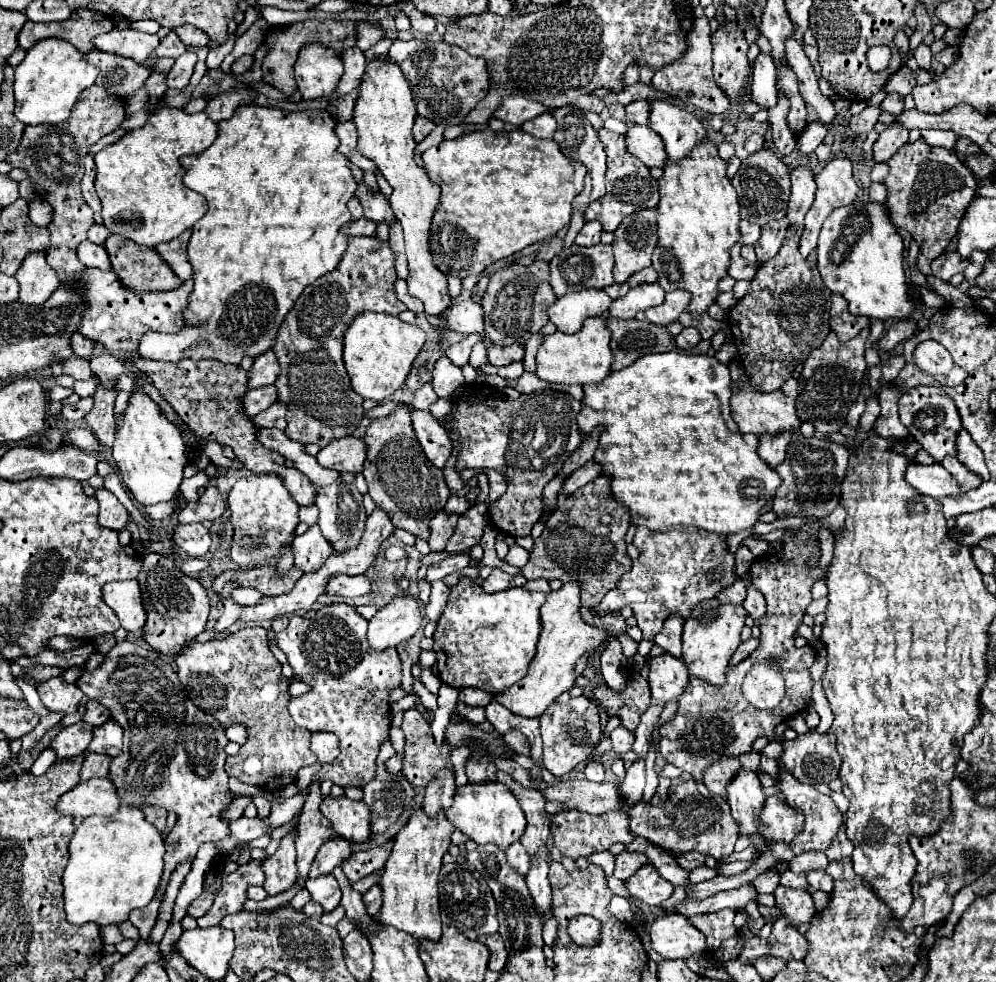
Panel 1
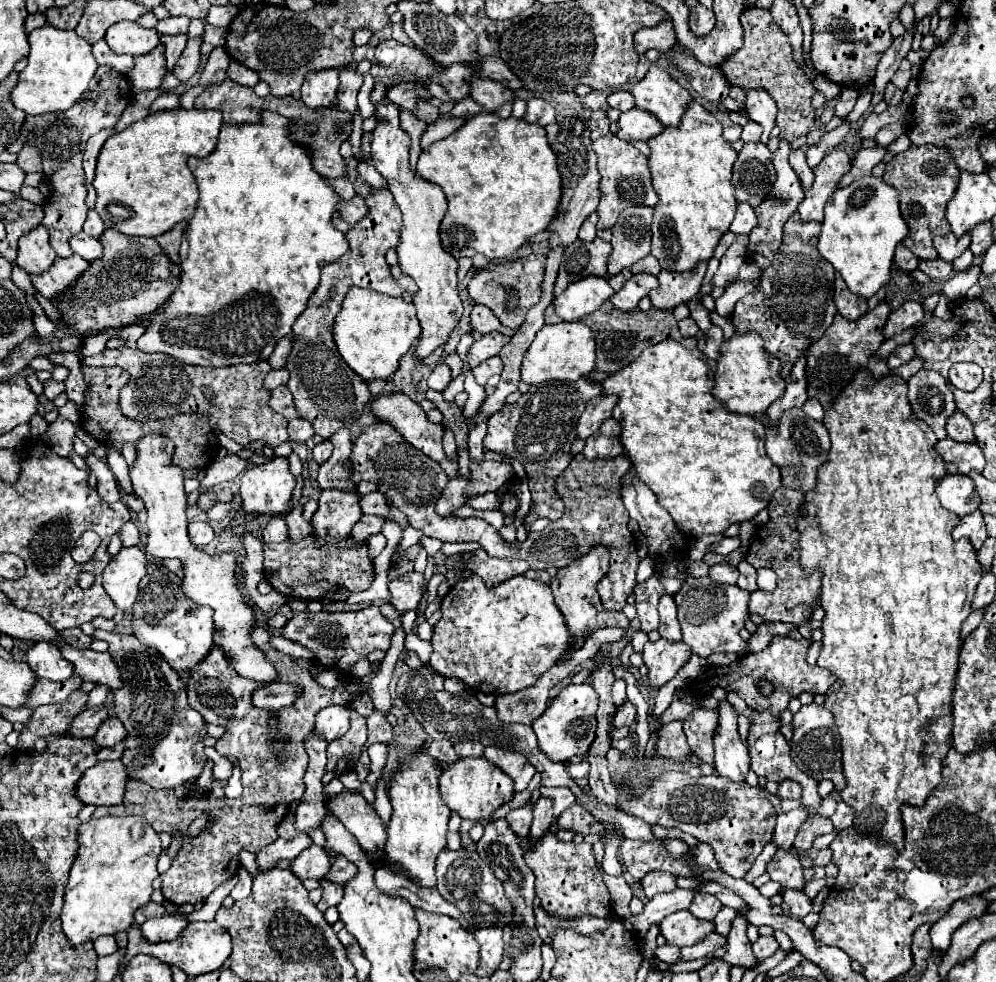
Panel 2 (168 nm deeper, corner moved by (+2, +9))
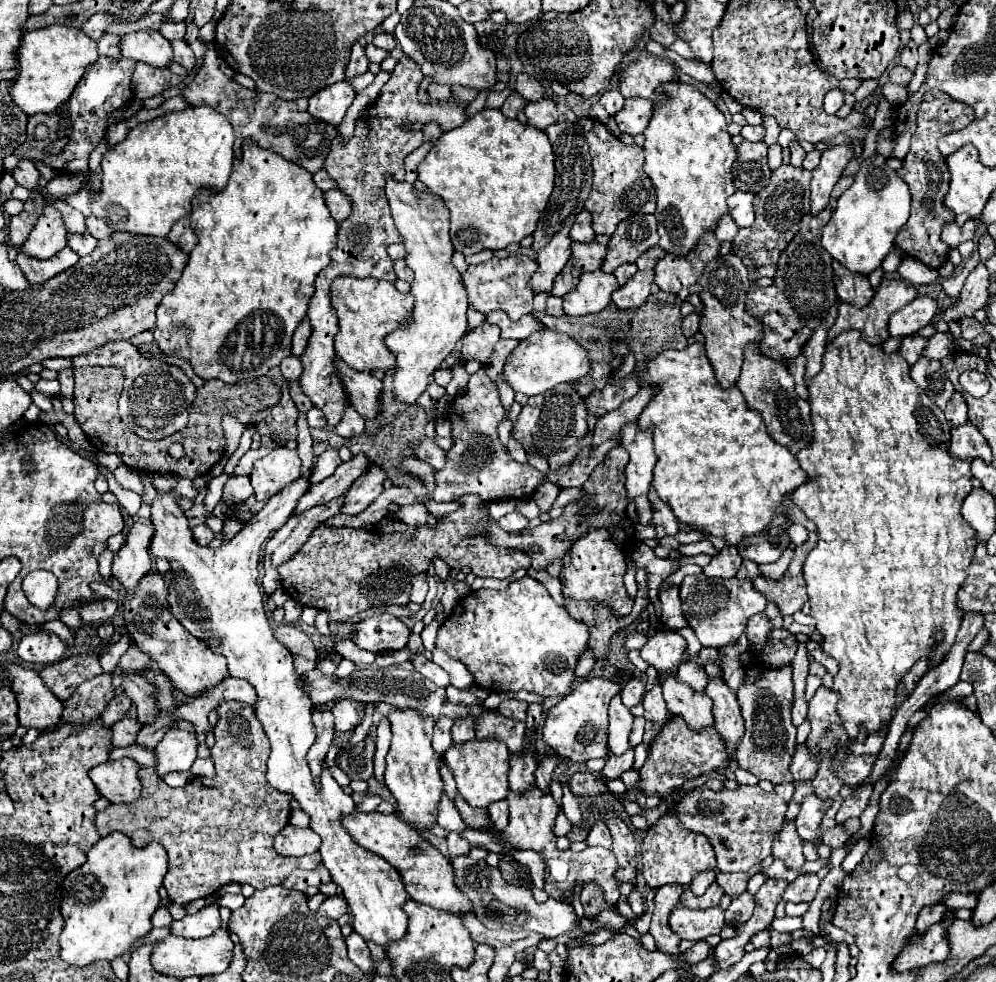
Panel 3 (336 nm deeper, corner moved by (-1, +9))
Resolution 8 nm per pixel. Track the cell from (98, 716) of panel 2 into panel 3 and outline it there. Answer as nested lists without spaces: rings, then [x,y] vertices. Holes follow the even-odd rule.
[[[118,694],[118,696],[108,704],[108,708],[100,714],[100,720],[102,720],[104,726],[112,726],[114,722],[122,720],[122,718],[128,714],[130,708],[132,708],[132,700],[128,700],[128,696]]]

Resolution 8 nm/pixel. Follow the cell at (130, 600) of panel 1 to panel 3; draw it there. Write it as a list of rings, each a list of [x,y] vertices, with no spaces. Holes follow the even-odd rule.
[[[134,522],[126,534],[122,548],[114,554],[112,576],[120,580],[122,590],[134,592],[142,576],[152,568],[148,544],[152,542],[152,524]]]

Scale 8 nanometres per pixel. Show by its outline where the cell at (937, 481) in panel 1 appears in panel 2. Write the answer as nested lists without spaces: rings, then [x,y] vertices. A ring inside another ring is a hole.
[[[945,474],[937,480],[935,492],[943,504],[943,508],[955,512],[957,516],[971,514],[979,508],[979,500],[971,502],[971,494],[975,490],[975,484],[969,476],[963,474]]]

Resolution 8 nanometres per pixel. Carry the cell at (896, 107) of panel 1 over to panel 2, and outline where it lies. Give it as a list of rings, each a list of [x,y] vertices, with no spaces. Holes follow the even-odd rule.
[[[901,60],[901,66],[899,66],[899,70],[895,72],[895,76],[891,80],[899,90],[905,90],[905,86],[907,86],[907,82],[911,78],[911,72],[909,70],[911,70],[911,64],[907,60]]]

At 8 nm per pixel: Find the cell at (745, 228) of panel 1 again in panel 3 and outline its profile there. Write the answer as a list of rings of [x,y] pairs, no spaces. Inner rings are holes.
[[[734,192],[732,198],[728,198],[728,210],[734,218],[734,222],[744,228],[744,226],[752,226],[754,222],[754,208],[752,208],[752,192]]]

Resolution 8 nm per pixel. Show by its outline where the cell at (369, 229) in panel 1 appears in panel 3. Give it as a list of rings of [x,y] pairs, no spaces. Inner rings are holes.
[[[340,190],[324,192],[324,202],[326,202],[326,206],[328,206],[328,210],[336,222],[342,222],[352,212],[350,198],[346,194],[342,194]]]

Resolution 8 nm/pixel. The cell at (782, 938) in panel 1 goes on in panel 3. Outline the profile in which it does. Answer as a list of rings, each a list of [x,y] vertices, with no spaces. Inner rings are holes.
[[[800,874],[794,882],[788,884],[782,898],[784,902],[812,902],[818,886],[820,878],[816,874]]]

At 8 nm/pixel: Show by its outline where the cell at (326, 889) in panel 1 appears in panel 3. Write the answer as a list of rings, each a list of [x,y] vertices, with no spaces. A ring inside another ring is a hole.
[[[332,896],[332,898],[326,898],[322,902],[322,906],[318,908],[318,912],[326,918],[332,918],[332,920],[338,920],[342,914],[346,914],[348,910],[348,904],[344,900],[344,896]]]

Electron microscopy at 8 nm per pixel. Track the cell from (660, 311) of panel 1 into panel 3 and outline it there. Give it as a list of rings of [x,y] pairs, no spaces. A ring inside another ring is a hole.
[[[704,236],[684,260],[680,256],[670,256],[666,254],[664,258],[658,260],[654,268],[654,284],[670,294],[678,294],[682,288],[690,288],[700,276],[706,266],[706,262],[714,260],[720,250],[720,242],[716,236]]]

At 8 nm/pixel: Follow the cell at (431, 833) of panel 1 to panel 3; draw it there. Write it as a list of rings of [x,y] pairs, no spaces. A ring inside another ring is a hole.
[[[390,710],[392,742],[386,756],[386,784],[398,802],[398,814],[404,822],[414,824],[420,830],[428,830],[436,824],[436,806],[442,798],[444,784],[440,778],[440,754],[432,748],[432,716],[424,716],[416,710]]]

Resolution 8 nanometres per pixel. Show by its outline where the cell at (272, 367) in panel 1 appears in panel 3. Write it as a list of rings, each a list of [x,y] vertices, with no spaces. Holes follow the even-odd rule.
[[[308,316],[300,322],[300,328],[296,328],[294,332],[294,338],[292,338],[292,354],[294,356],[302,356],[306,344],[308,344],[308,338],[310,338],[310,332],[312,332],[312,324],[308,320]]]

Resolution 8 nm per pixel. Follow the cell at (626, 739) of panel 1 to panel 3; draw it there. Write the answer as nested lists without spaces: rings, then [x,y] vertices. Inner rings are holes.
[[[634,676],[634,678],[624,686],[624,690],[622,690],[622,702],[624,702],[624,706],[626,706],[626,708],[636,706],[636,704],[642,700],[644,692],[646,692],[646,690],[644,690],[644,682]]]

